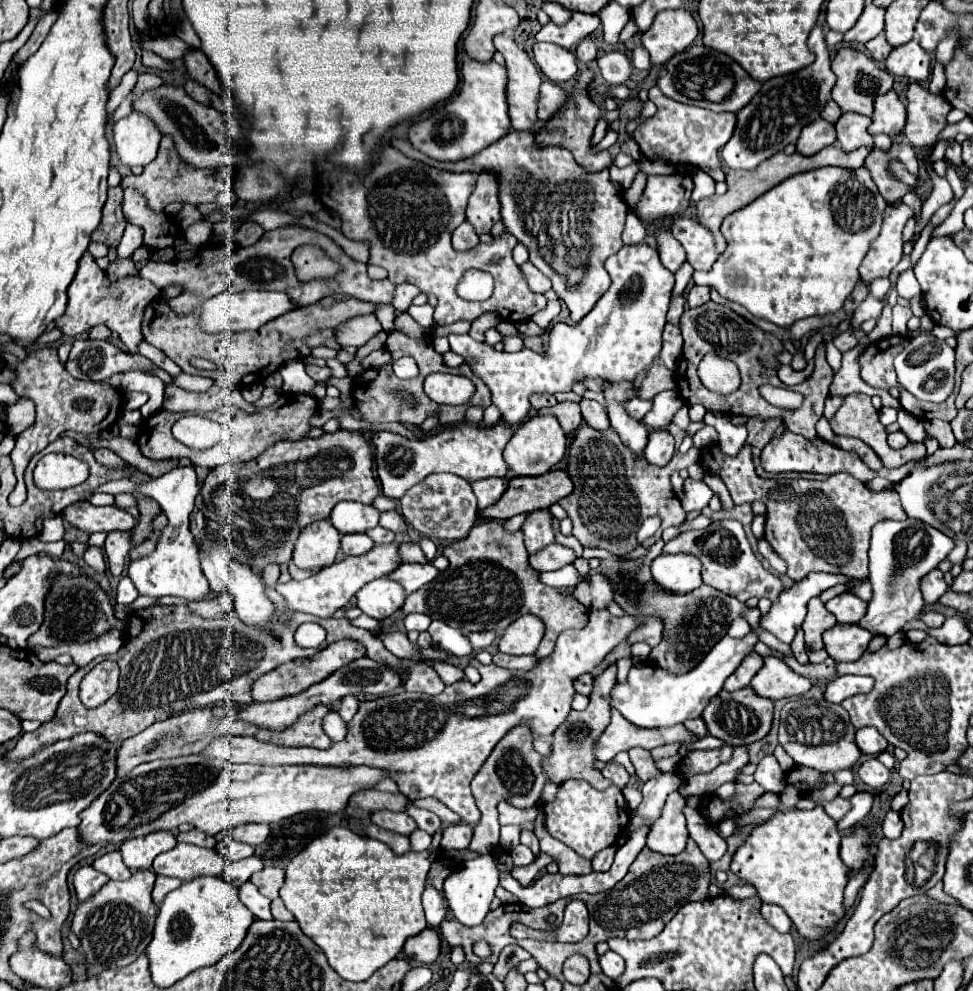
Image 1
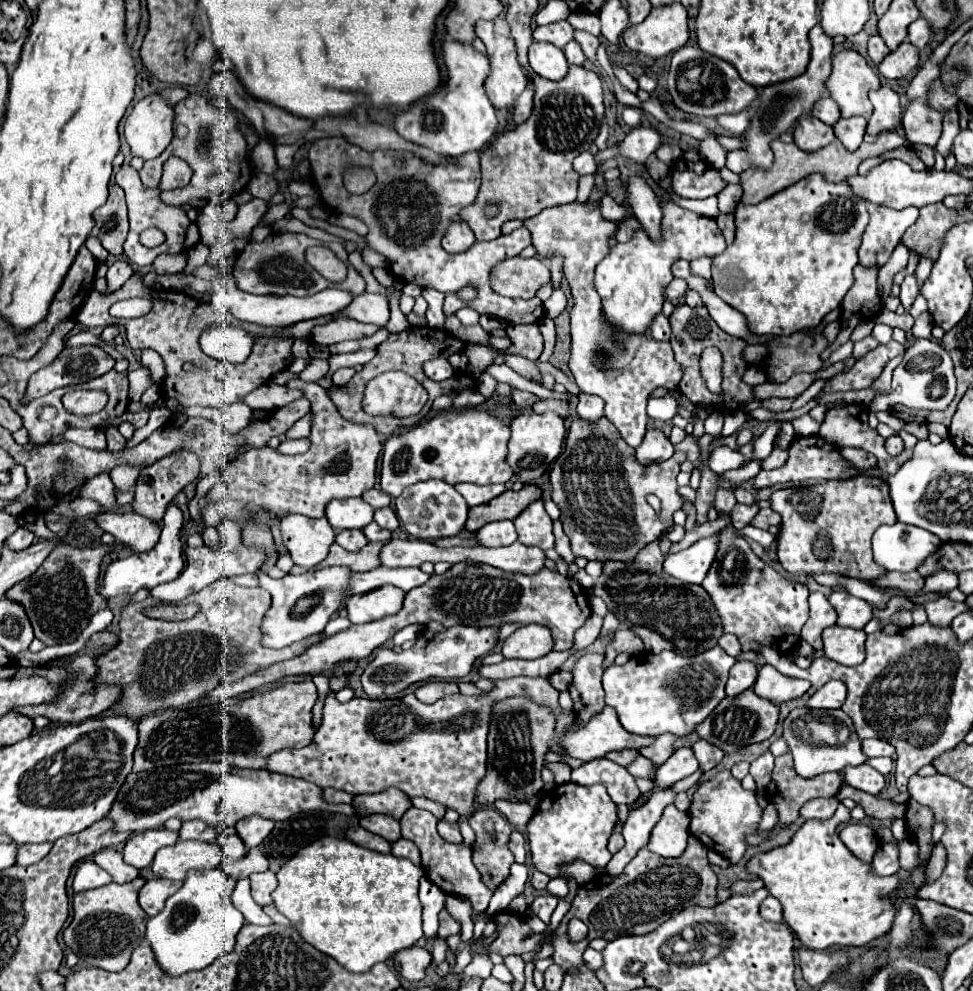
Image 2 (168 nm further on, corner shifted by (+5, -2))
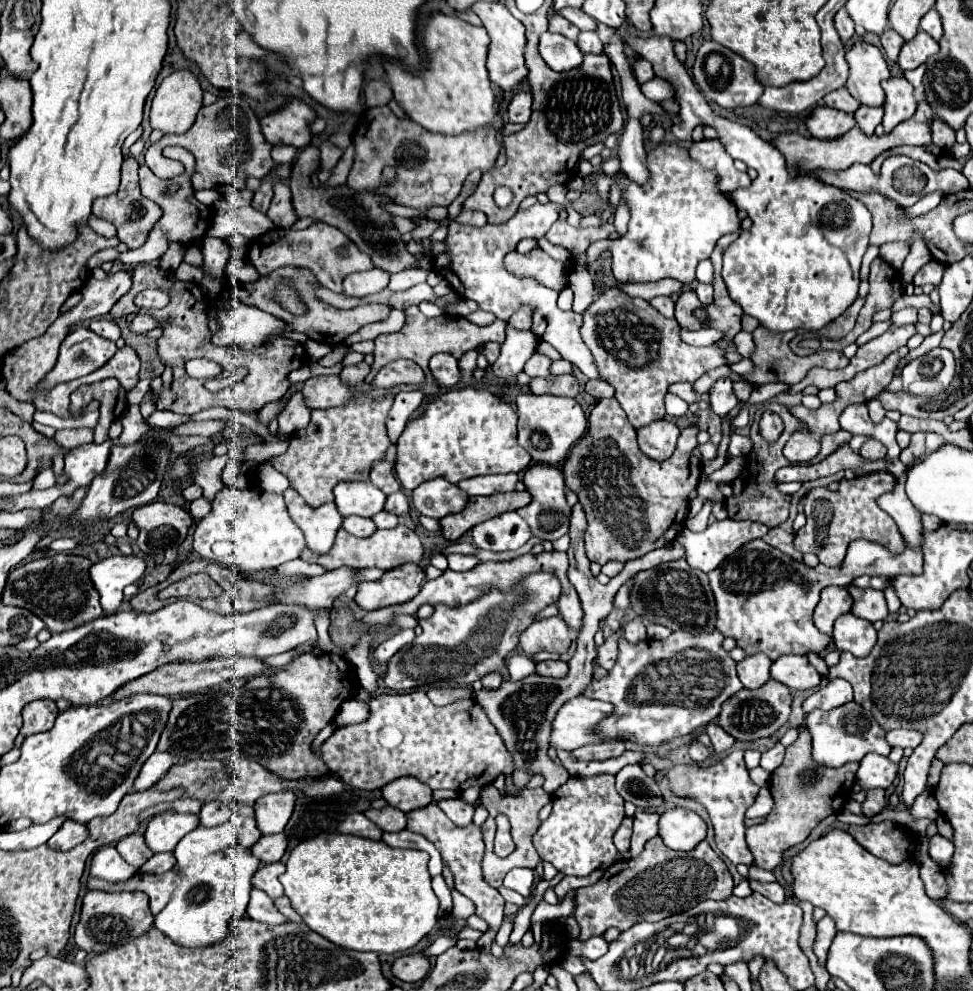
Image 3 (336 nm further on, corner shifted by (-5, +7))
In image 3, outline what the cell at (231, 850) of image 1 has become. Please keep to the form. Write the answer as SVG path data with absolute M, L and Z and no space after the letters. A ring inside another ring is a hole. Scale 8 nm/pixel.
M245 817L243 819L243 825L237 831L237 835L239 835L239 845L253 847L259 841L259 837L261 837L259 827L255 825L255 817Z

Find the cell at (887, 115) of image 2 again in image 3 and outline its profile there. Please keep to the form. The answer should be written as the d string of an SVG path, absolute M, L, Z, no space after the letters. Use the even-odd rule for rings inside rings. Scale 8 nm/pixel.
M891 77L883 81L885 89L885 117L883 117L883 127L885 133L891 133L899 123L907 121L913 117L917 109L917 99L915 99L915 89L905 77Z

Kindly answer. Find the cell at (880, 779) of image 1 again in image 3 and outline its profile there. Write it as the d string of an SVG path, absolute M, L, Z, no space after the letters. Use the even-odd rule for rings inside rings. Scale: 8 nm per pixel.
M869 753L863 757L861 767L857 771L857 783L863 789L887 789L897 777L899 767L883 755Z

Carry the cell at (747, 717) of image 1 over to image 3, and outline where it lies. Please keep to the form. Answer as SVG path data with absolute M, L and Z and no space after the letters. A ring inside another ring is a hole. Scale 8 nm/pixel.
M769 679L763 687L755 691L741 689L739 693L735 693L735 697L729 697L719 713L719 725L737 741L755 741L761 737L771 737L789 719L789 713L791 713L789 687Z

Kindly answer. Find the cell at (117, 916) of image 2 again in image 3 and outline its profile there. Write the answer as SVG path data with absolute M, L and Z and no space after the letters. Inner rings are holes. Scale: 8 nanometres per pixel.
M87 891L81 903L81 919L75 927L75 943L79 949L99 955L113 947L127 945L131 939L143 935L153 925L147 895L143 893L103 893Z

